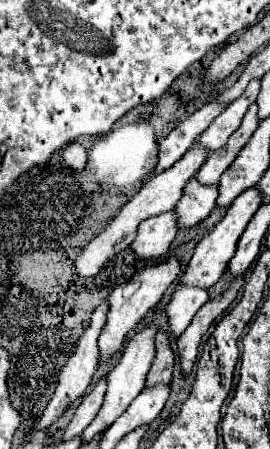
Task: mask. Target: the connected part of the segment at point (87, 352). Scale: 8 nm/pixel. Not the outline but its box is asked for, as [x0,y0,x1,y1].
[34,299,108,429]

